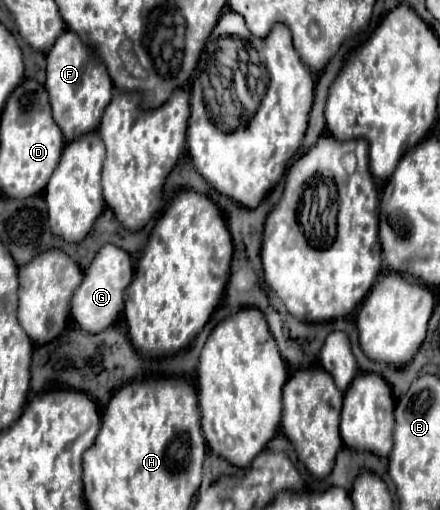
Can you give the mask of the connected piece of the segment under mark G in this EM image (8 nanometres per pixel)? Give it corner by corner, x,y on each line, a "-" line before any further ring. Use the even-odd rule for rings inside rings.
105,244
97,252
91,266
83,272
83,276
85,278
81,286
73,294
71,316
79,324
79,328
85,328
85,332
101,332
101,328
115,324
125,306
125,290
133,280
133,260
125,250
113,244

